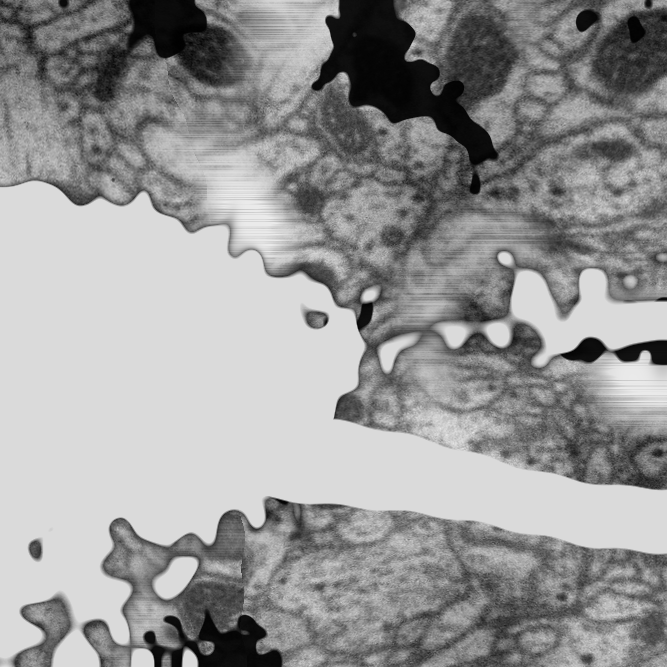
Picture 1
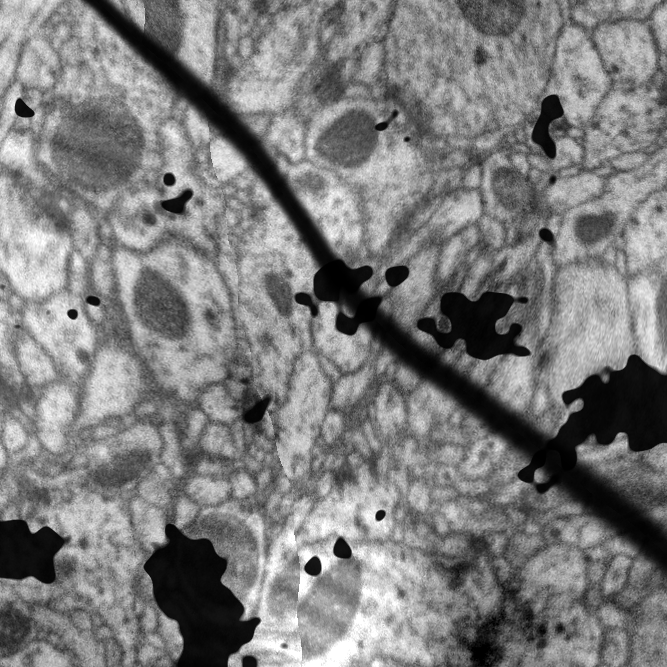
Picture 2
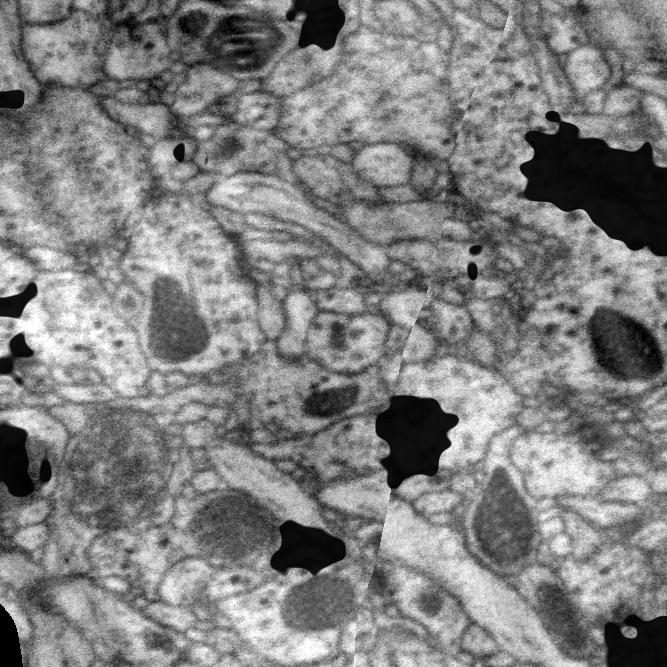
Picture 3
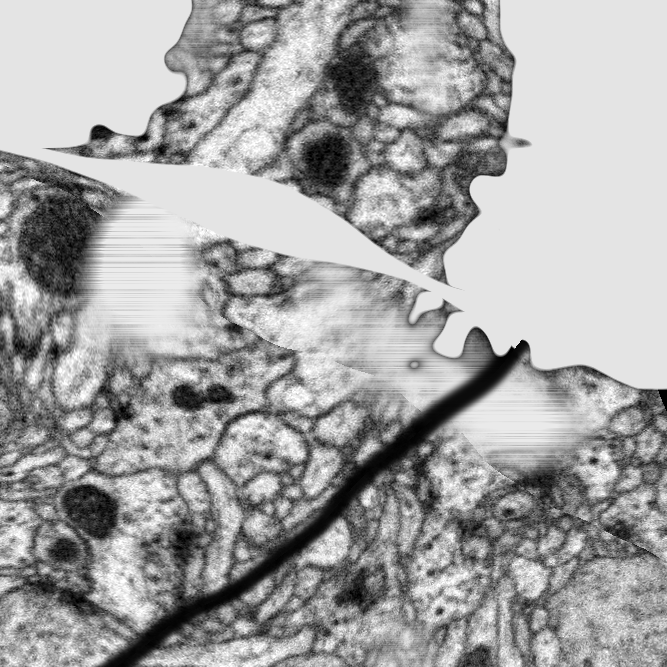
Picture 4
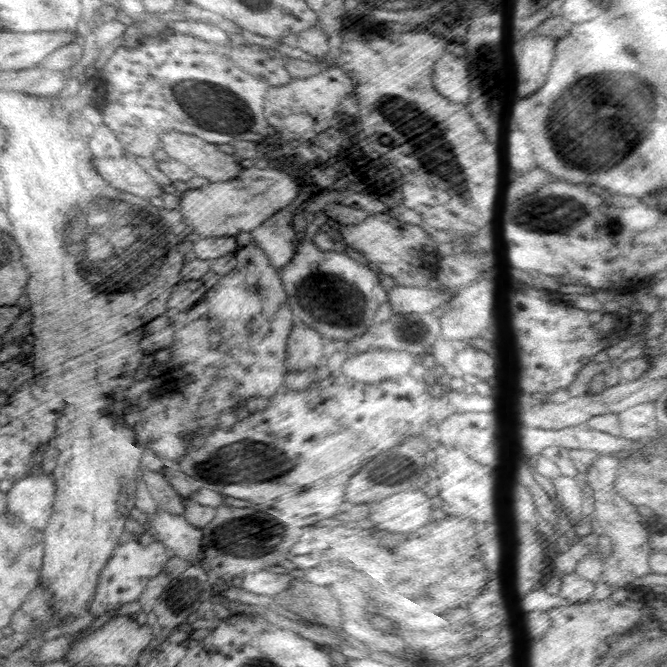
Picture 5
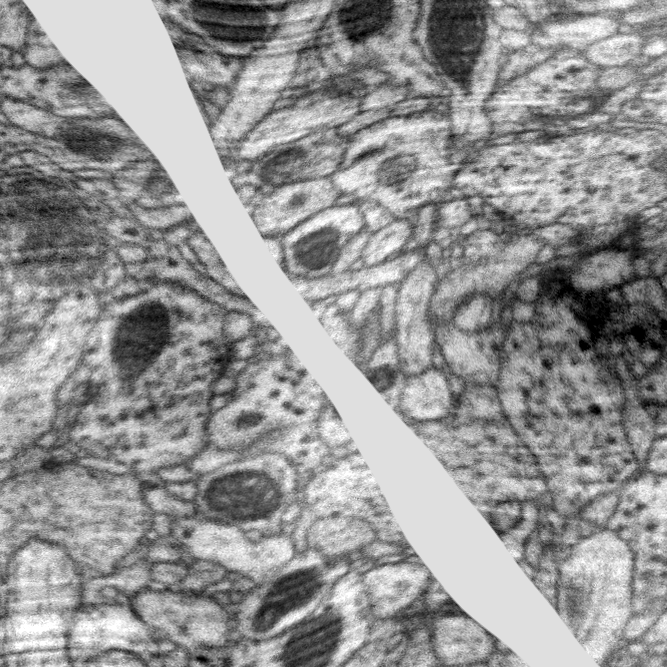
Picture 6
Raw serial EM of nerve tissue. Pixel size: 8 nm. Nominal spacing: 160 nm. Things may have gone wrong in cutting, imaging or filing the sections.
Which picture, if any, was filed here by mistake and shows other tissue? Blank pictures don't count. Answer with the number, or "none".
none

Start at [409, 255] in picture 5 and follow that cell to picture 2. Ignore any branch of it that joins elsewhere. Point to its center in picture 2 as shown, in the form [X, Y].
[284, 446]

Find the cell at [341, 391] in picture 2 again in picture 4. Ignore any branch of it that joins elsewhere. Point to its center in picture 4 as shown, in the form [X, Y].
[324, 463]

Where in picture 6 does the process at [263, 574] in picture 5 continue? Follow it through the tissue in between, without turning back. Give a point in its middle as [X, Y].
[206, 539]

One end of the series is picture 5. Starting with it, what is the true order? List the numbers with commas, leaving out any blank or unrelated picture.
5, 1, 6, 3, 4, 2

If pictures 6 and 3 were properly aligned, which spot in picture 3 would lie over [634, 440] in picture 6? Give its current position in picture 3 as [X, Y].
[558, 102]

